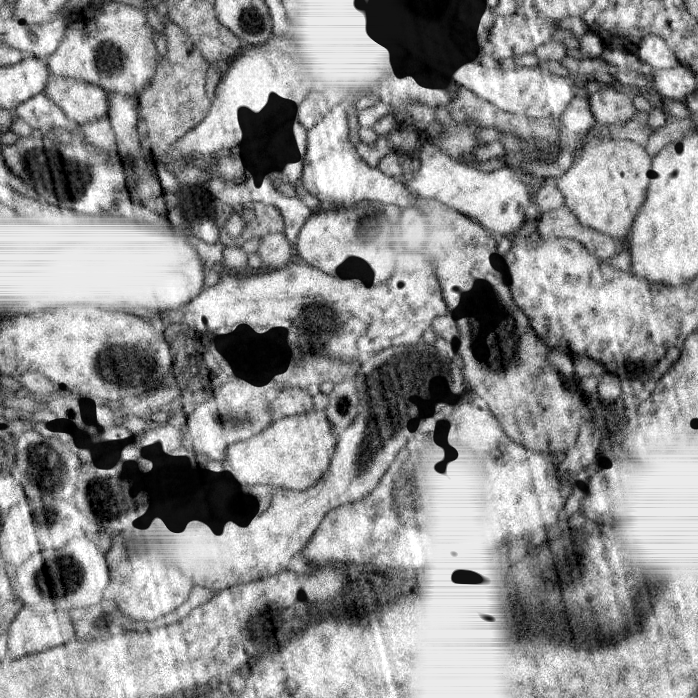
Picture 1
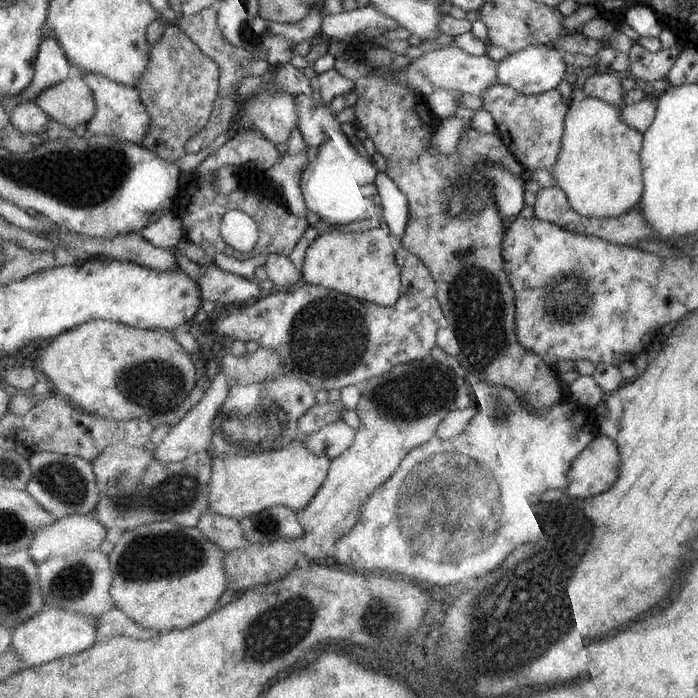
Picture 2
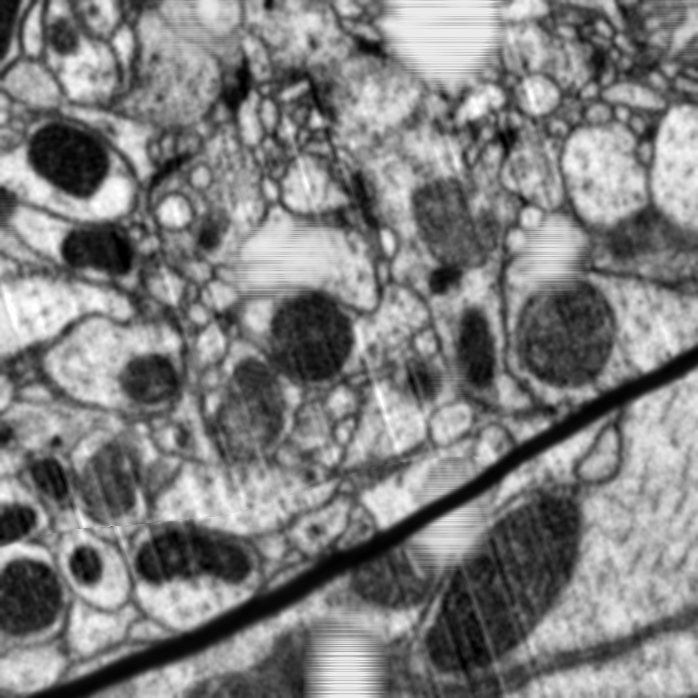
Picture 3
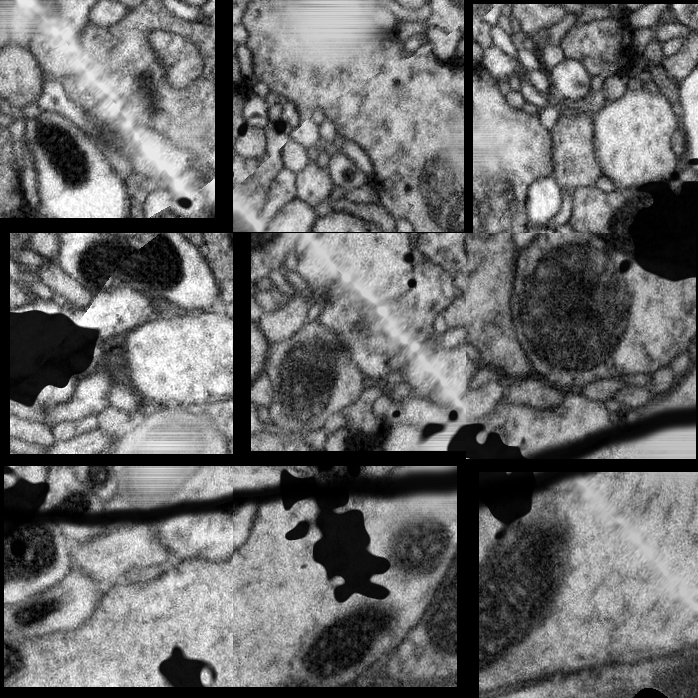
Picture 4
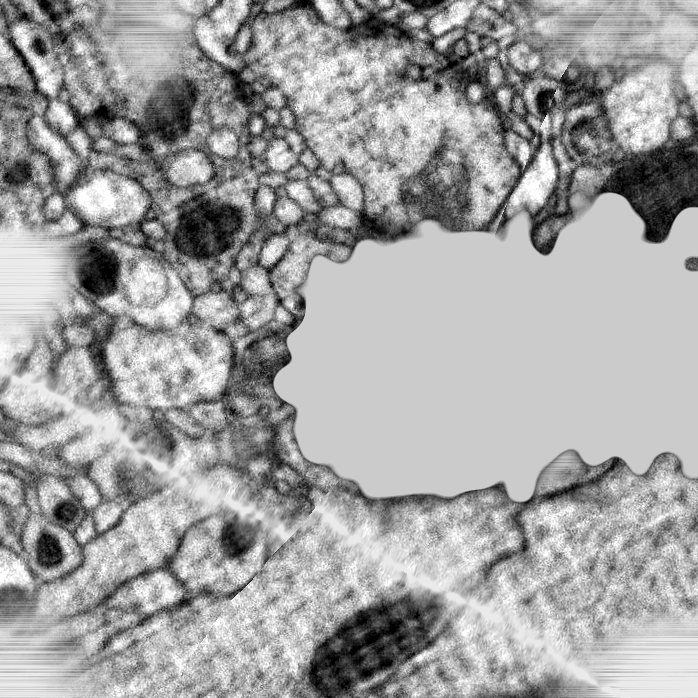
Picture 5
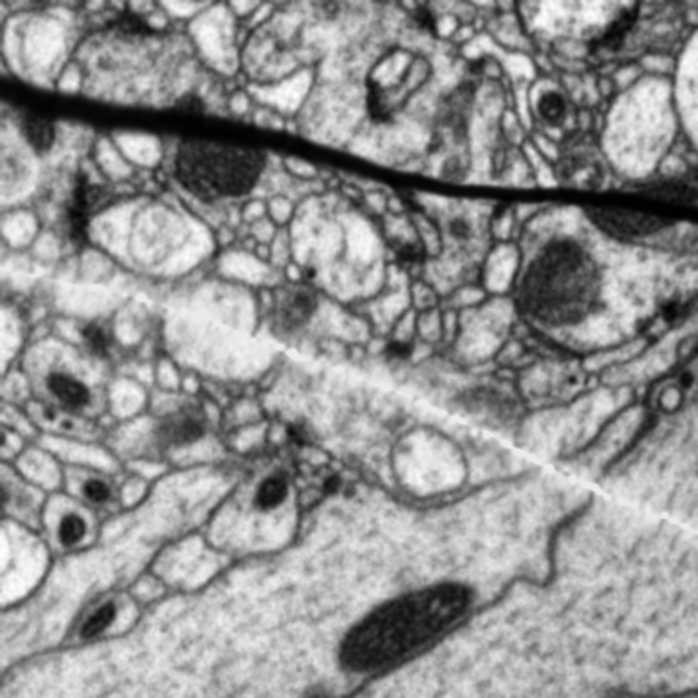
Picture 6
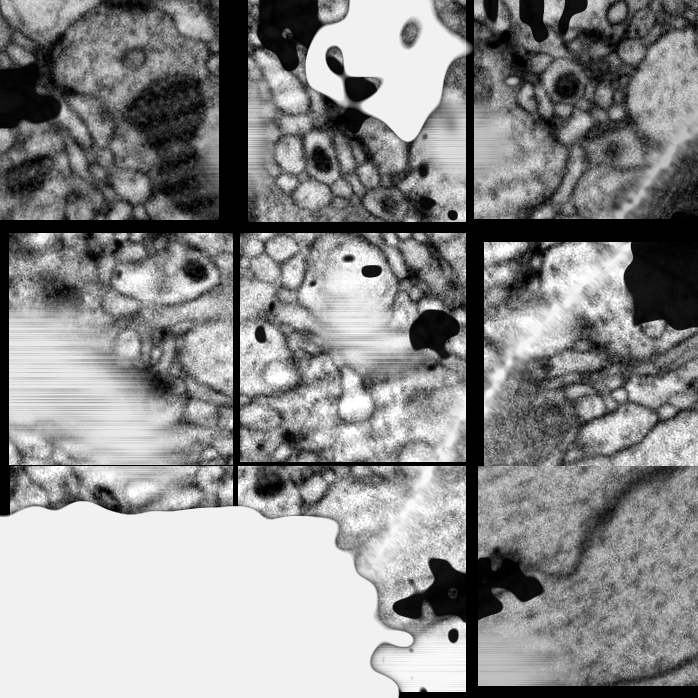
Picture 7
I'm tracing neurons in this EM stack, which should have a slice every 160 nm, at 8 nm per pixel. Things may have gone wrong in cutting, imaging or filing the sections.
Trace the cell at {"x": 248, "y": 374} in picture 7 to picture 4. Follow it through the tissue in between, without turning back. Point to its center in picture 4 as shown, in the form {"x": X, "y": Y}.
{"x": 192, "y": 360}

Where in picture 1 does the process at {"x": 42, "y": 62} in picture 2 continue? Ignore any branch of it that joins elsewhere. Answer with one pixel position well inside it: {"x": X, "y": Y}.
{"x": 7, "y": 87}

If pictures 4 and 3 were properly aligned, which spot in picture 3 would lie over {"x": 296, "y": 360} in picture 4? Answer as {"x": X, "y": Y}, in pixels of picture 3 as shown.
{"x": 246, "y": 368}

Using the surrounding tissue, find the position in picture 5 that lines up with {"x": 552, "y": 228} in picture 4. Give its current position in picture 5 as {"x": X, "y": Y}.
{"x": 543, "y": 209}

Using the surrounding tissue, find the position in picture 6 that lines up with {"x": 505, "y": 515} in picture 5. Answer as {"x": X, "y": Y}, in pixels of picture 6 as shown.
{"x": 513, "y": 529}

